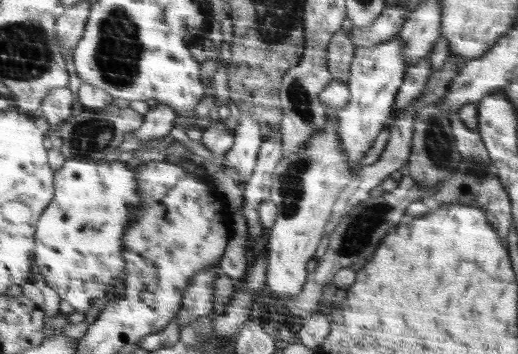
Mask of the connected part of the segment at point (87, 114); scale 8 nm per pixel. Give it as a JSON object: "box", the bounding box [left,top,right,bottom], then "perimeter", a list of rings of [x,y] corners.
{"box":[58,105,146,161],"perimeter":[[[111,105],[105,110],[85,108],[79,115],[73,115],[58,128],[58,134],[62,137],[62,150],[68,159],[89,159],[101,161],[111,152],[117,150],[127,132],[136,132],[146,122],[146,115],[140,114],[133,108],[119,108]]]}

